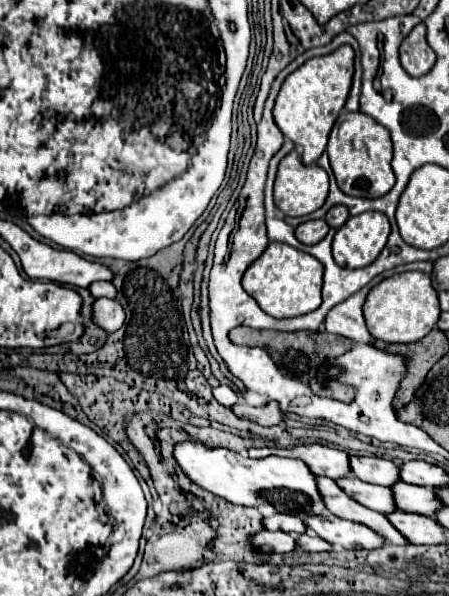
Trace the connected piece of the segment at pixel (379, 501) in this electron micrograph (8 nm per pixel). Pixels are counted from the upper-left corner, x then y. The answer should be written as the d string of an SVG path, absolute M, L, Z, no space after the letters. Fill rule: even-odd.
M348 475L344 479L336 479L336 485L342 487L344 493L348 491L348 495L352 495L352 499L356 499L358 503L362 503L364 507L368 507L372 511L380 511L380 513L396 511L392 491L388 487L364 483L364 481L356 479L354 475Z

